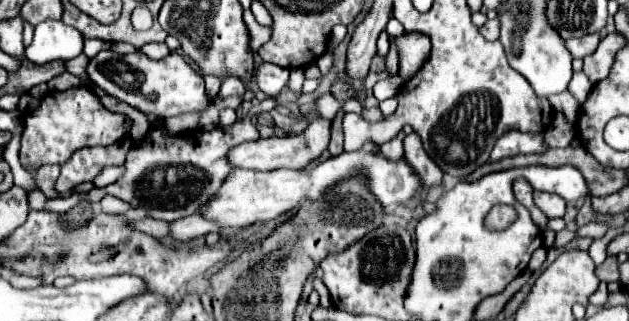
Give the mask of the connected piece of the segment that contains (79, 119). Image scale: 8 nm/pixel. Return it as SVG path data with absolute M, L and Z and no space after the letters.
M77 86L65 92L51 92L41 100L37 112L25 118L21 134L19 158L23 168L35 172L45 164L62 166L69 156L83 146L111 146L129 134L129 118L113 114L101 106L101 100L87 86Z

